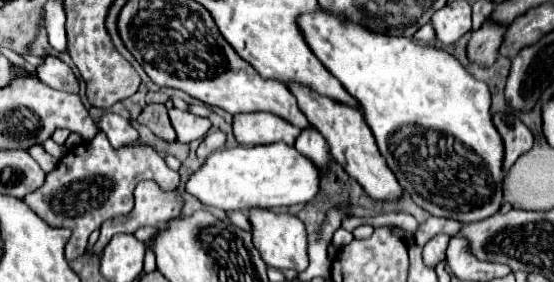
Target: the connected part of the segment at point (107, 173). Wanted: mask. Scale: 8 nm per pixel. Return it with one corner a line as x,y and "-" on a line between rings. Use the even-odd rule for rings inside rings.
99,133
91,143
79,143
67,151
59,165
47,173
45,185
23,199
43,221
67,227
73,231
67,241
67,259
73,261
87,251
89,235
101,227
103,221
129,213
133,189
139,181
153,179
163,189
179,185
179,173
169,169
165,159
151,147
121,147
113,149
105,133

